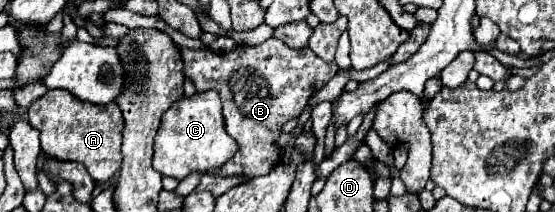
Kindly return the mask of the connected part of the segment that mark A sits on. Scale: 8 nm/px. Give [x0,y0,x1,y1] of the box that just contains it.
[28,90,124,182]

